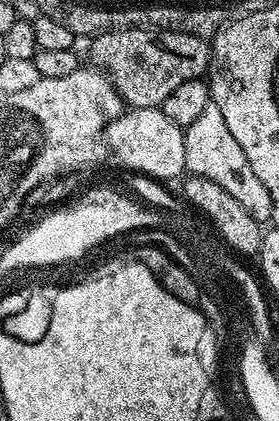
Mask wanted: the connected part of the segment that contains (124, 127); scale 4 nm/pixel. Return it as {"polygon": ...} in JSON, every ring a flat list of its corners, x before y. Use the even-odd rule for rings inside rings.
{"polygon":[[132,107,124,110,122,115,111,120,105,132,105,147,115,154,115,159,123,167,128,167,128,172,138,173,150,179,168,181,178,180,184,174,185,168,185,137,184,128,179,127,159,107]]}

